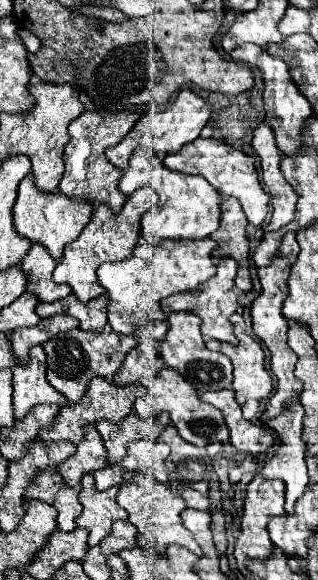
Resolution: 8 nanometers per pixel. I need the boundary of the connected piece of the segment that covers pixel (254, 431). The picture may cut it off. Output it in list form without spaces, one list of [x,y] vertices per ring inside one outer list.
[[[218,390],[202,394],[202,400],[216,406],[230,428],[230,444],[248,454],[266,454],[274,446],[274,434],[262,424],[244,420],[242,410],[234,398],[234,390]]]

